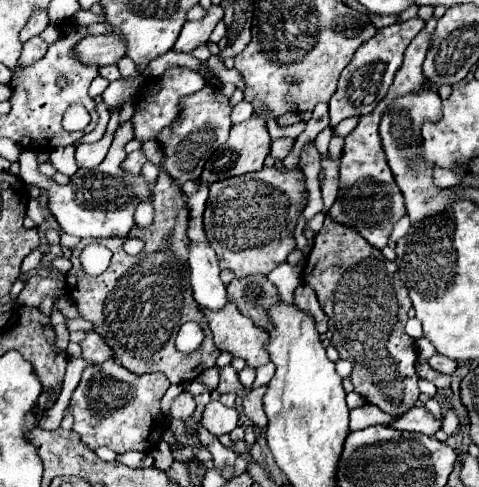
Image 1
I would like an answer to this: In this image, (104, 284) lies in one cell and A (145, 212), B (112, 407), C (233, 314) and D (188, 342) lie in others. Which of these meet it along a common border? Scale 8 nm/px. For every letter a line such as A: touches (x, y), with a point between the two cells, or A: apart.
A: touches (152, 217)
B: touches (142, 373)
C: touches (209, 329)
D: touches (179, 330)

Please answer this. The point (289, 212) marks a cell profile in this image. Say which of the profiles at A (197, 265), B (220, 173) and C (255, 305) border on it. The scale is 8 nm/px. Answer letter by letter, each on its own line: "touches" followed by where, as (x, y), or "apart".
A: touches (215, 253)
B: touches (237, 175)
C: touches (250, 275)

